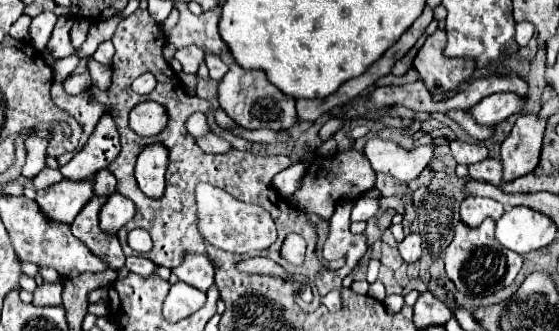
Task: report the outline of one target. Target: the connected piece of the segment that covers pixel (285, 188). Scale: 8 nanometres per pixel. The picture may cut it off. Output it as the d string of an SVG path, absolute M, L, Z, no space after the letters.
M295 163L283 171L279 171L275 177L273 177L273 187L283 195L283 197L289 197L297 191L297 185L299 185L299 179L303 177L305 173L305 165L303 163Z

